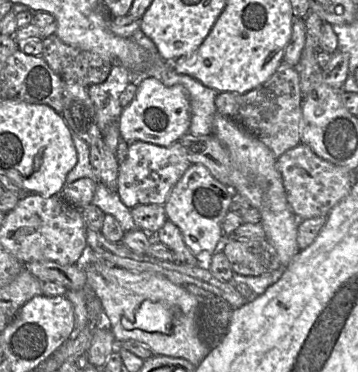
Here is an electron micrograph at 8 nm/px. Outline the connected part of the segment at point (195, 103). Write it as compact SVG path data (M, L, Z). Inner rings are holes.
M172 62L160 81L168 87L179 84L186 89L191 116L188 133L193 135L212 134L213 120L217 113L215 99L218 92L187 74L176 73Z

